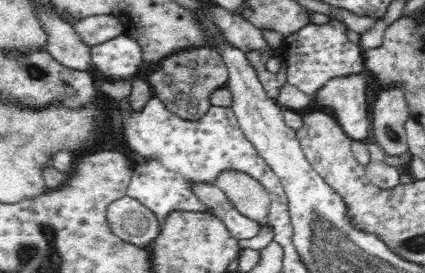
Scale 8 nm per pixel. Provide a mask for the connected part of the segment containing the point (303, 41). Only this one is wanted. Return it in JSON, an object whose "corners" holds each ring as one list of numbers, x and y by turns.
{"corners":[[334,22,330,26,306,26,302,32,290,36,282,46,284,58,288,58,288,82,298,90,316,96,318,90,334,78,346,78,366,72,362,50,344,34,344,26]]}

